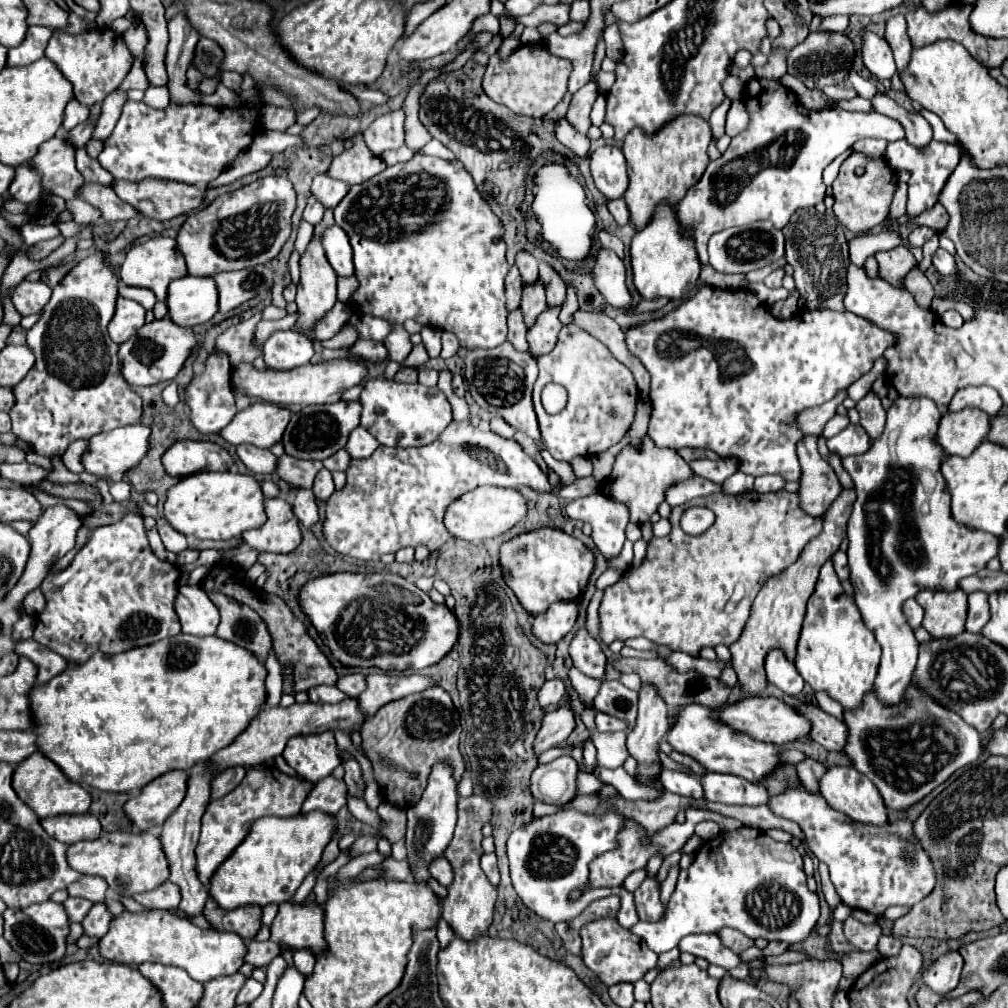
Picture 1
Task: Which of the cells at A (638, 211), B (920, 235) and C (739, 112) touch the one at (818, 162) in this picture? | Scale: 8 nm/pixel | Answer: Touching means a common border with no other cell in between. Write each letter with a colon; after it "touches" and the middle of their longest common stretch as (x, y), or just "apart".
A: touches (695, 184)
B: apart
C: touches (748, 117)

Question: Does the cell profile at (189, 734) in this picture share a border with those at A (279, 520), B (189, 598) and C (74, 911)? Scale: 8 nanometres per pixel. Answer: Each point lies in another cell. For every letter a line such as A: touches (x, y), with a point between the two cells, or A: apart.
A: apart
B: touches (197, 635)
C: apart

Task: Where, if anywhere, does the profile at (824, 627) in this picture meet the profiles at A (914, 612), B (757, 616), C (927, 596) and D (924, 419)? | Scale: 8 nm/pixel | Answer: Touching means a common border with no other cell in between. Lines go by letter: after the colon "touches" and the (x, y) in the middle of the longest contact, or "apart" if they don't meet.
A: apart
B: touches (806, 608)
C: apart
D: touches (873, 635)

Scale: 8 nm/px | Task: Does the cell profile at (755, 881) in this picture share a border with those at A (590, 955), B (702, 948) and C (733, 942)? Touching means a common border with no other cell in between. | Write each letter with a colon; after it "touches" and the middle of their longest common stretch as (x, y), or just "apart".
A: touches (643, 941)
B: touches (695, 934)
C: touches (738, 930)

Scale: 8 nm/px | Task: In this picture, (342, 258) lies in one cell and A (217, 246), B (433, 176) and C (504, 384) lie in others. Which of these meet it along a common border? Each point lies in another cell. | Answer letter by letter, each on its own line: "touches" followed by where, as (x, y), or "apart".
A: apart
B: touches (350, 244)
C: apart

